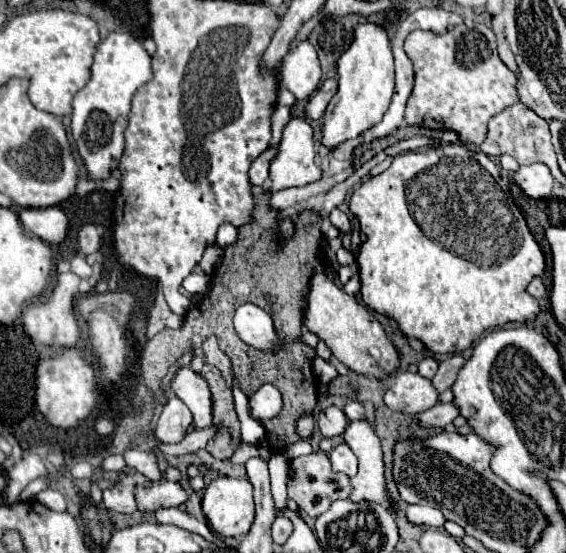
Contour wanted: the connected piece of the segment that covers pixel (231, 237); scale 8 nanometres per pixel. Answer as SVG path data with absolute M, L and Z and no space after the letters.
M221 224L221 228L217 230L217 244L221 248L233 244L237 240L237 228L233 224Z

